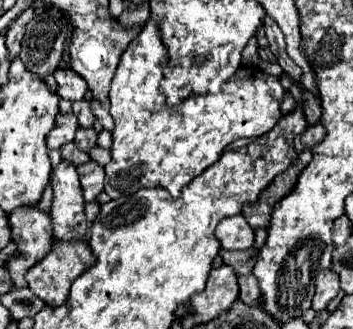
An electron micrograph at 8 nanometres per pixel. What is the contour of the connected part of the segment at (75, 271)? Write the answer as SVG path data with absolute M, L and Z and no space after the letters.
M54 240L52 250L36 264L28 270L26 280L28 280L28 288L40 298L44 300L48 306L56 308L60 304L64 304L64 300L68 298L70 286L72 282L84 274L86 270L90 270L96 264L96 258L92 256L92 250L86 242L78 242L78 240L70 240L70 242L62 242L62 240Z

